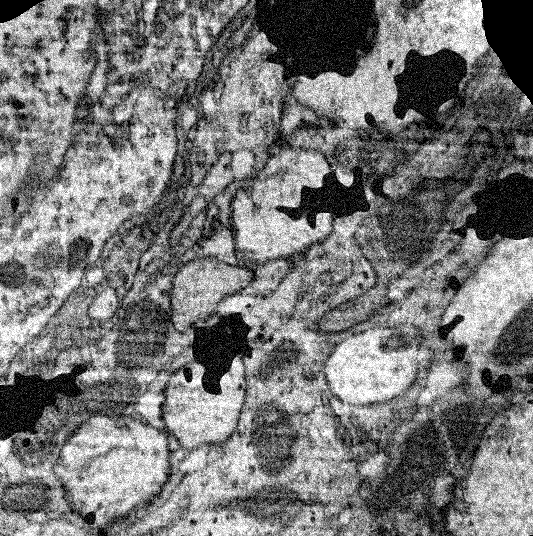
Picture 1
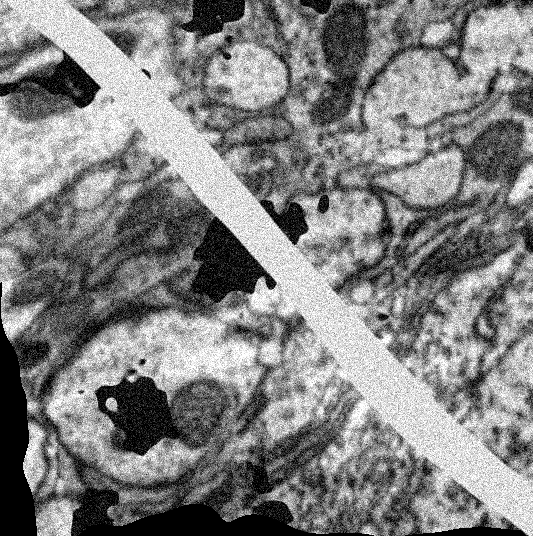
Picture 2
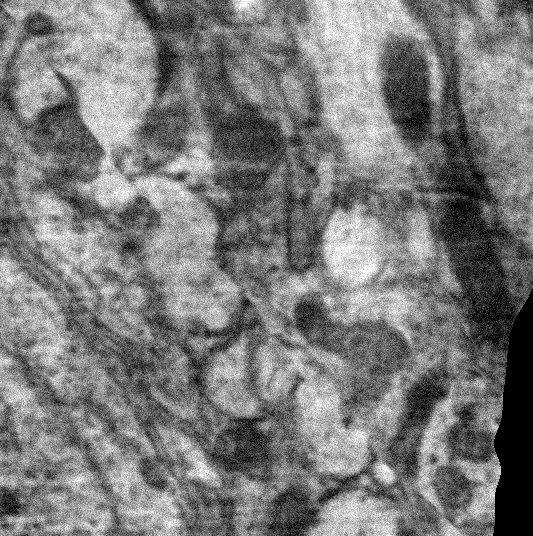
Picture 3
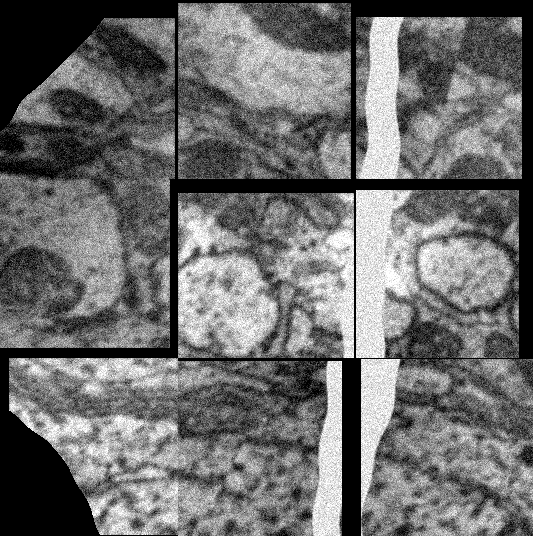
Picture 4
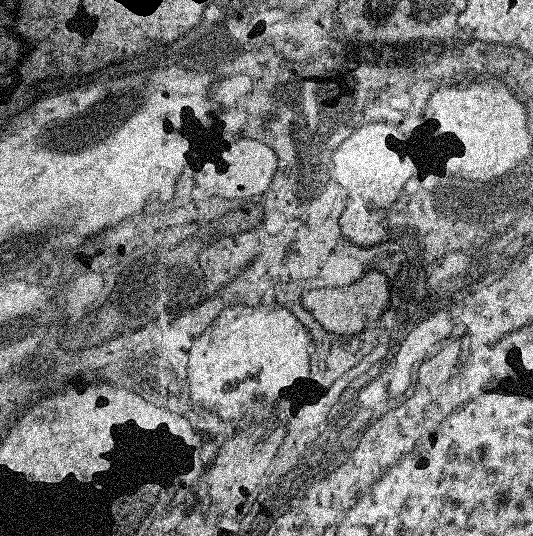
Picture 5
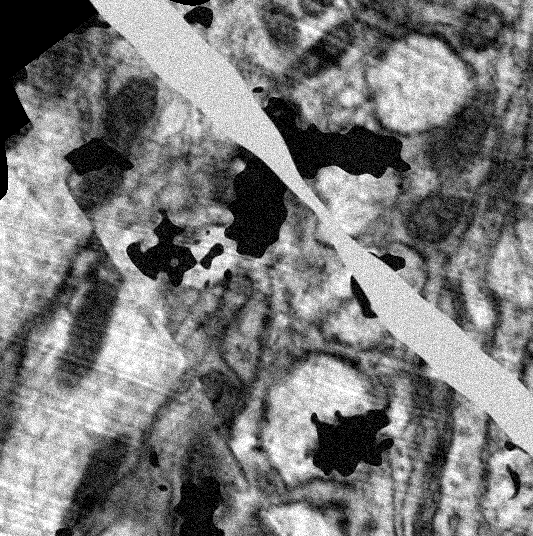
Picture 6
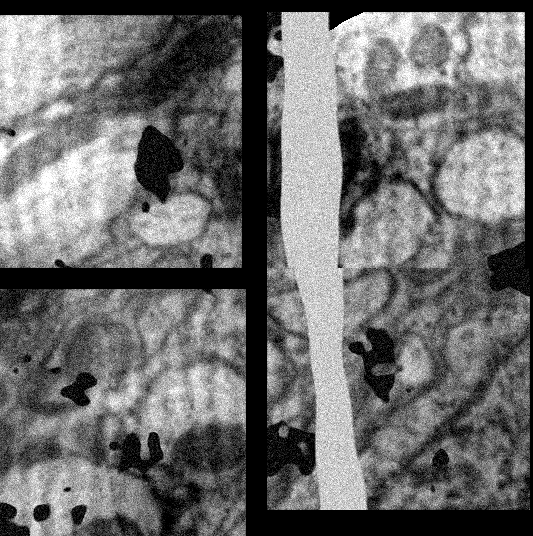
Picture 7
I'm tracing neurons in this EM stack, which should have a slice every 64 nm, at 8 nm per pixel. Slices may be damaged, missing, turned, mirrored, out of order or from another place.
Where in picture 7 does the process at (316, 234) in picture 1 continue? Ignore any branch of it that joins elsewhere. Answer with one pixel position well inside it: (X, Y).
(198, 422)

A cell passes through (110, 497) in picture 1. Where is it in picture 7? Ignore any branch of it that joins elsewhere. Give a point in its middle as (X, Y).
(491, 176)

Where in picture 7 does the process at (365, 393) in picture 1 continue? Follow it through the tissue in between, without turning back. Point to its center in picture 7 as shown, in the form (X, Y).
(175, 220)

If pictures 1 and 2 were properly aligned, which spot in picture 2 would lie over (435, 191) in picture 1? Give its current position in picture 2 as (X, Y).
(147, 237)

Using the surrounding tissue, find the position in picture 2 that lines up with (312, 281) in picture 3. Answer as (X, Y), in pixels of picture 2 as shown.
(297, 113)

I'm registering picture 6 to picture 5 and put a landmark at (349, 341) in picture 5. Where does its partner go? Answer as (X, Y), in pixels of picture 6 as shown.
(380, 340)

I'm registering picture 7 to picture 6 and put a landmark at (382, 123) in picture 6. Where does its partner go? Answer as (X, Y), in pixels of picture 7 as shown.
(433, 189)

